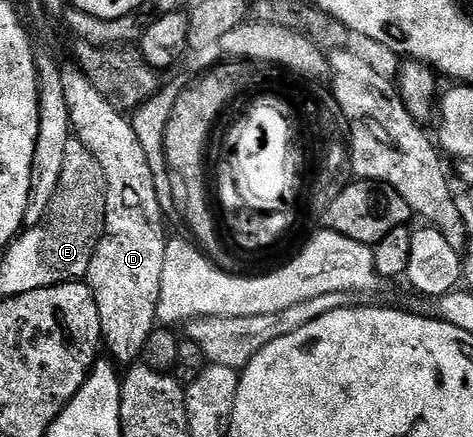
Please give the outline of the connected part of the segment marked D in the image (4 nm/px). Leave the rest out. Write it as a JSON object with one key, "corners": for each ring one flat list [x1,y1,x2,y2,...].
{"corners":[[75,65,63,67,62,92,66,92,66,108,70,112,74,137,86,144,90,152,94,152,94,160,102,164,102,172,106,176,104,235,94,252,94,260,90,260,86,281,98,304,102,342,106,350,112,353,111,361,132,364,143,355,146,336,150,336,150,332,158,326,156,309,162,288,162,260,166,260,166,244,169,240,169,235,164,234,166,216,160,210,158,192,154,192,154,176,150,176,150,163,146,160,146,152,142,152,142,144,138,144,138,136,134,136,131,121,116,110]]}

